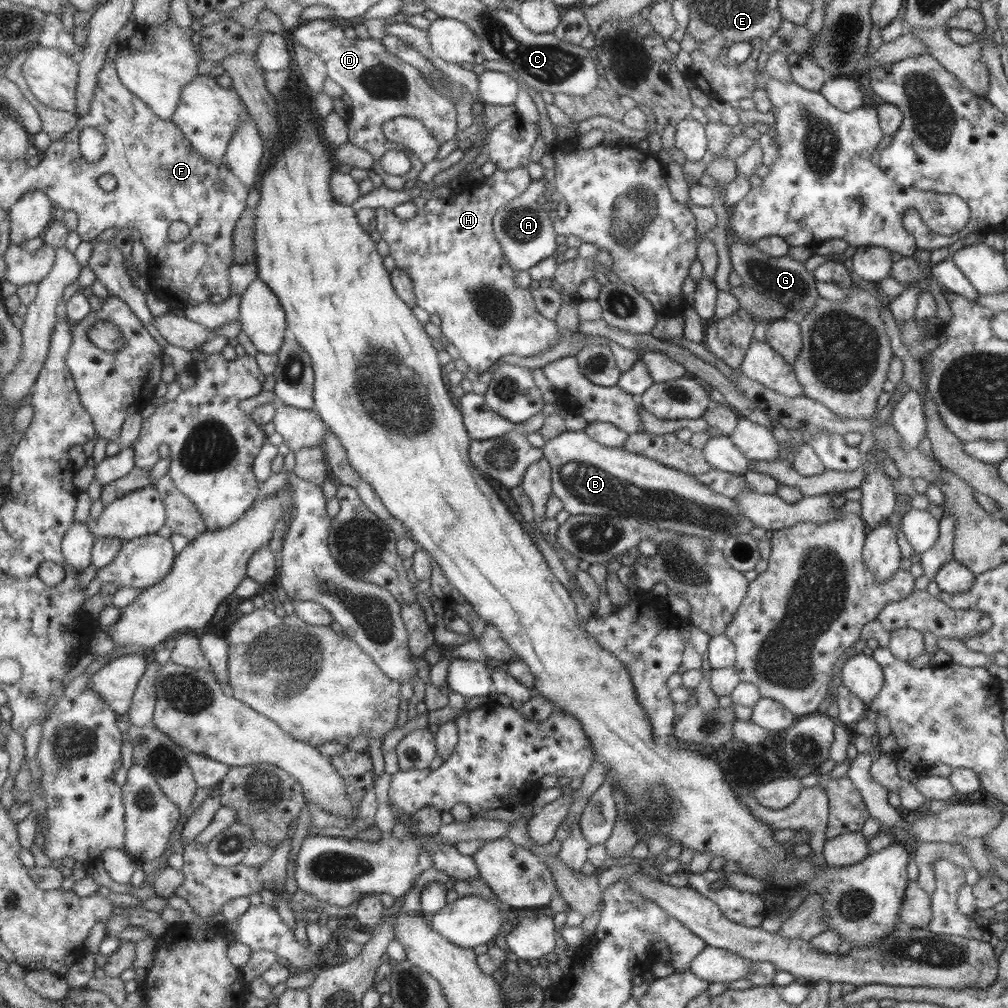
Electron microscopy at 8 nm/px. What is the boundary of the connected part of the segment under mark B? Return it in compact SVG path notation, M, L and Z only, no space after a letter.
M583 431L561 432L555 438L544 441L541 450L542 456L550 464L552 494L561 500L562 509L565 509L570 515L587 514L634 518L655 528L664 528L683 535L705 538L718 548L728 536L749 534L749 530L754 527L754 522L751 522L737 510L733 499L717 494L692 475L620 448L603 446Z

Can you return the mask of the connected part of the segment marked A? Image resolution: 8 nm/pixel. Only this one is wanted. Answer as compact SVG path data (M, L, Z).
M542 179L531 180L519 196L502 204L492 218L492 230L504 253L504 258L515 271L527 271L541 260L551 257L556 248L553 222L556 217L552 208L537 202L539 196L548 196Z

